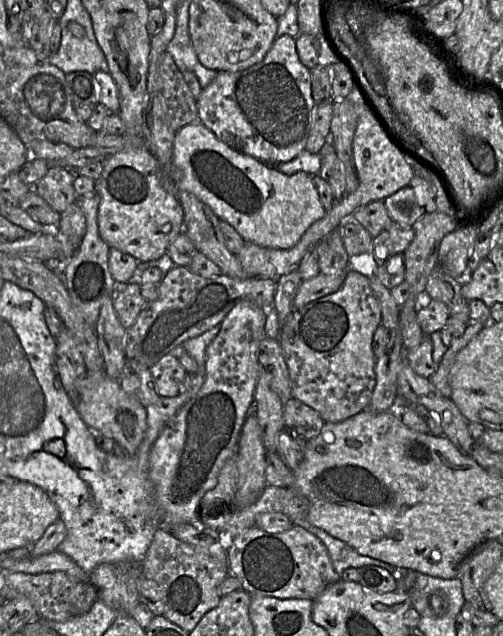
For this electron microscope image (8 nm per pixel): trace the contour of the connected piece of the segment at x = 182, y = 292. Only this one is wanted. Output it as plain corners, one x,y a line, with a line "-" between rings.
175,265
166,273
159,283
157,299
147,302
137,316
134,324
126,329
126,359
136,360
148,368
151,368
176,346
182,345
188,339
197,337
214,326
219,325
239,301
250,300
265,310
273,307
276,288
276,280
272,279
239,279
223,273
214,278
204,278
191,272
188,267

